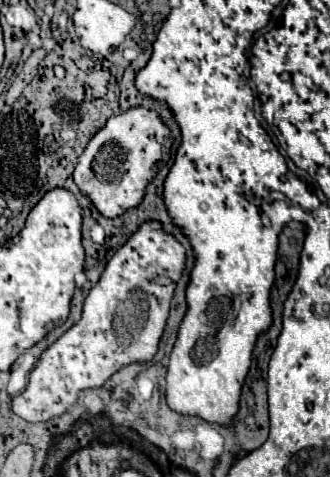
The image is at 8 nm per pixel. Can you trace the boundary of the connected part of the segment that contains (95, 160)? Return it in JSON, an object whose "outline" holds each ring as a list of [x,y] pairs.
{"outline":[[[126,110],[110,118],[106,126],[88,142],[74,168],[74,182],[104,218],[116,218],[142,202],[144,188],[160,170],[160,162],[168,160],[170,146],[170,132],[152,110]]]}

